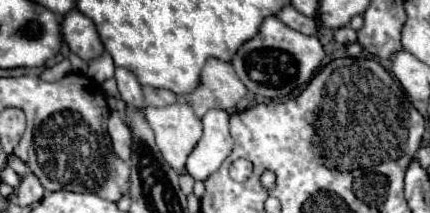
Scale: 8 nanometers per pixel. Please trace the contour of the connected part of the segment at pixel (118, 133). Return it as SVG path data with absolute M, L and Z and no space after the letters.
M114 111L114 113L110 115L108 133L110 133L110 137L112 137L114 153L116 153L118 157L122 157L124 161L128 161L128 159L130 159L130 153L132 153L132 131L128 131L128 125L124 123L122 113Z

